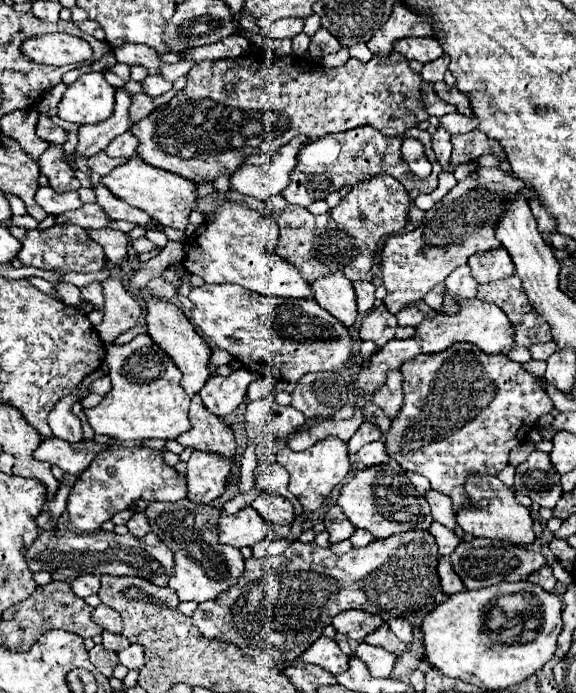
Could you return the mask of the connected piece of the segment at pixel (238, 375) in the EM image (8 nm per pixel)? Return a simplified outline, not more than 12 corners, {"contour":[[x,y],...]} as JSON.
{"contour":[[246,368],[210,376],[200,390],[208,412],[224,418],[258,376]]}

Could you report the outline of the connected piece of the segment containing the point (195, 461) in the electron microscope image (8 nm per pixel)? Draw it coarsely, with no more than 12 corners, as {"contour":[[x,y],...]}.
{"contour":[[210,452],[188,460],[188,498],[208,504],[224,492],[232,460]]}

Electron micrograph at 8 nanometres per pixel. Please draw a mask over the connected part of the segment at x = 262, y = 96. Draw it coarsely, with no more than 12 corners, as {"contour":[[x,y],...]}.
{"contour":[[398,52],[198,62],[132,124],[202,184],[300,134],[430,118]]}

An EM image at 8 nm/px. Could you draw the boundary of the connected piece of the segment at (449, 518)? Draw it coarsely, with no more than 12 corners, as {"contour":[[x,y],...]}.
{"contour":[[426,492],[432,518],[454,530],[456,512],[450,496]]}

